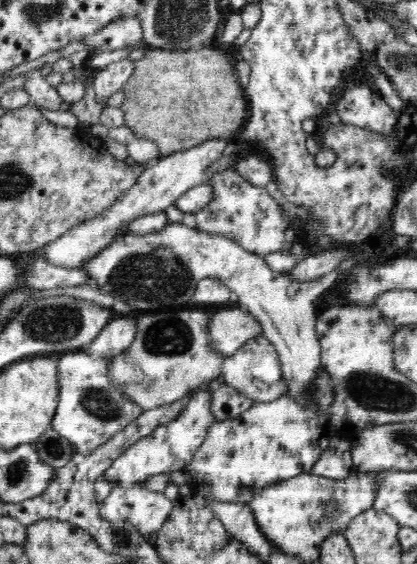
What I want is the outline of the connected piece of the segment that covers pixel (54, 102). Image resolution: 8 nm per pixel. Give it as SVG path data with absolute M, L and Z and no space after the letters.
M32 67L28 71L23 89L30 94L32 103L38 108L48 110L69 110L69 103L58 94L55 87L52 87L46 77L42 76L38 68Z

